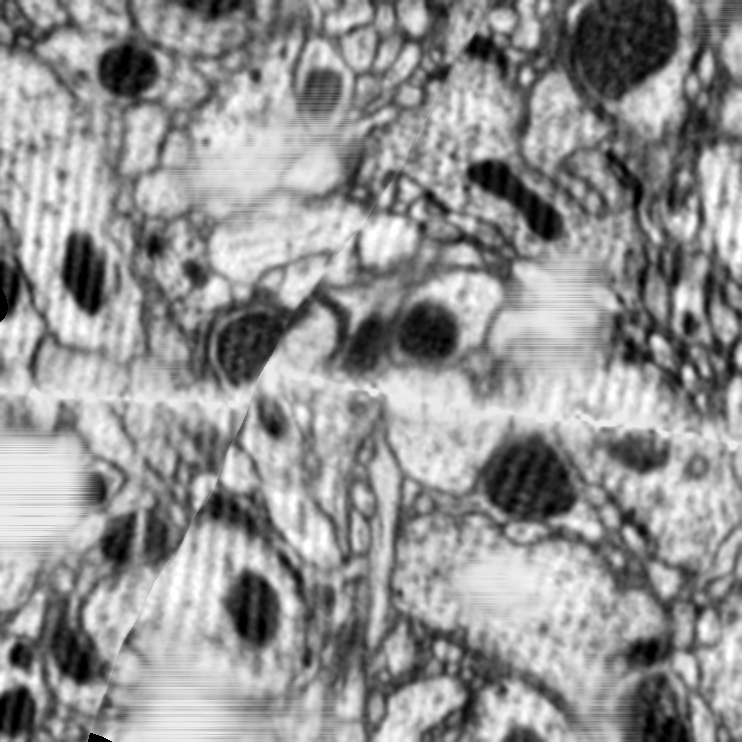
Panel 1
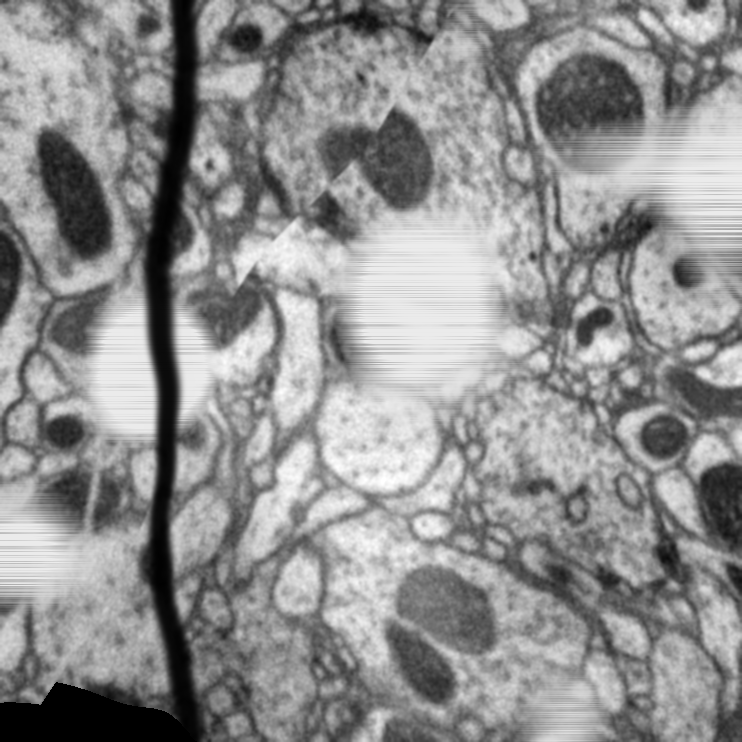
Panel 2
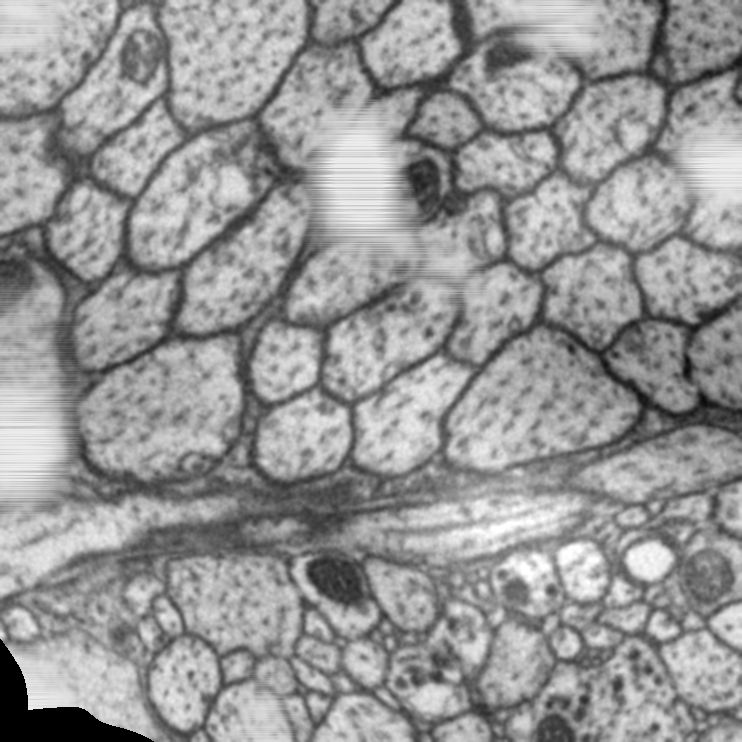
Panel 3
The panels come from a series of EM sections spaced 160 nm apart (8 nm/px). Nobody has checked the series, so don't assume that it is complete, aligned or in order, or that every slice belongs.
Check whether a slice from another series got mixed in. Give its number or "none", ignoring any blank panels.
3

